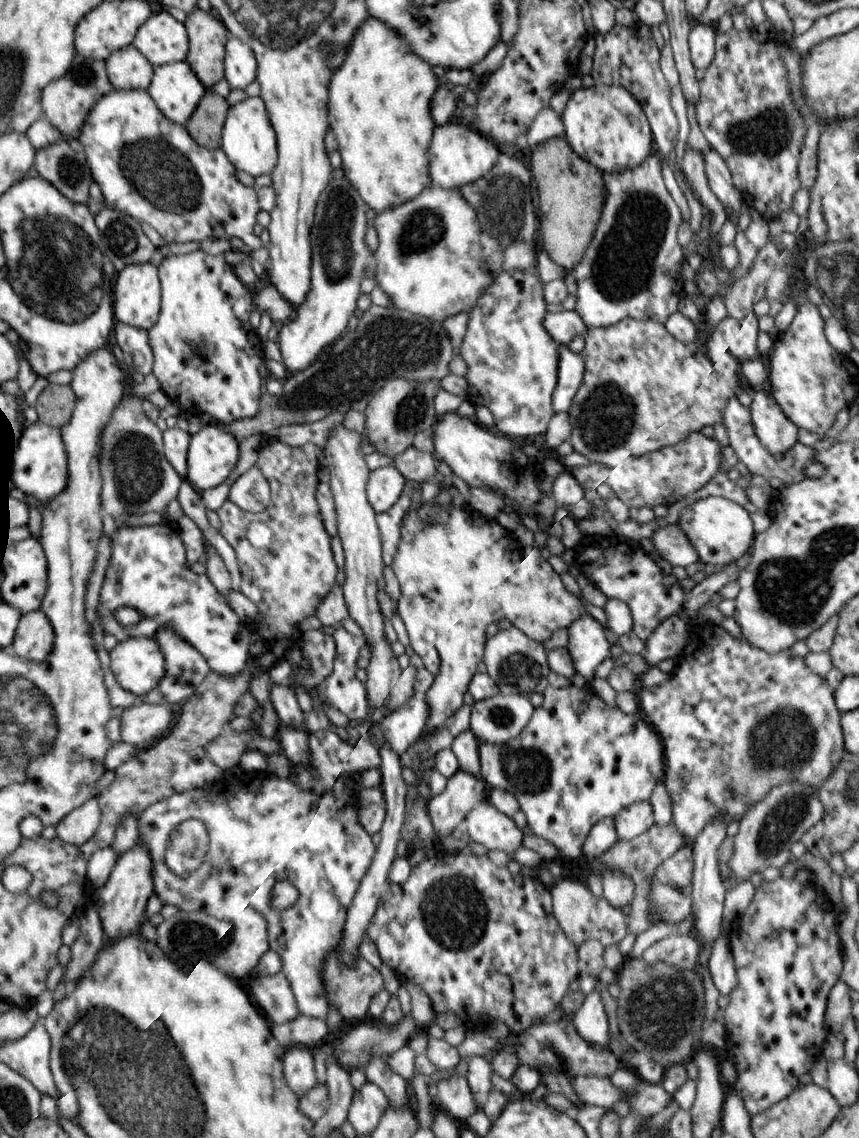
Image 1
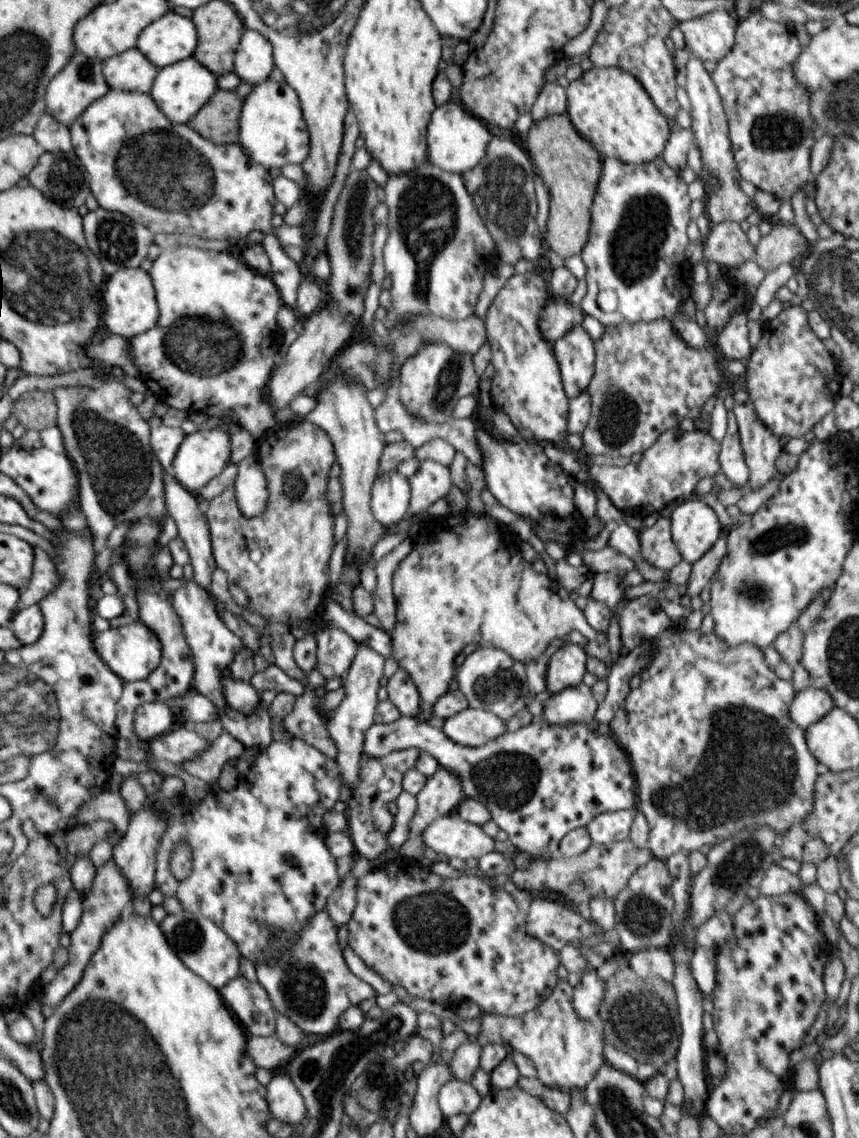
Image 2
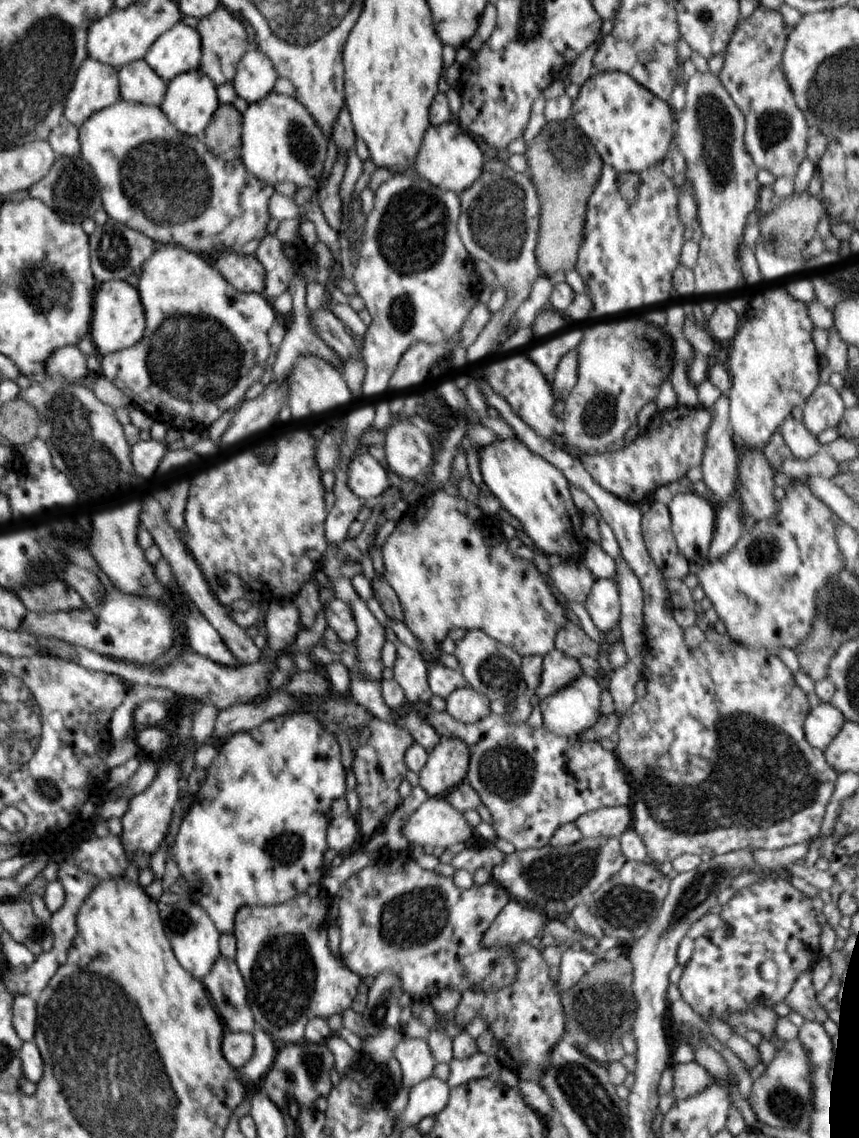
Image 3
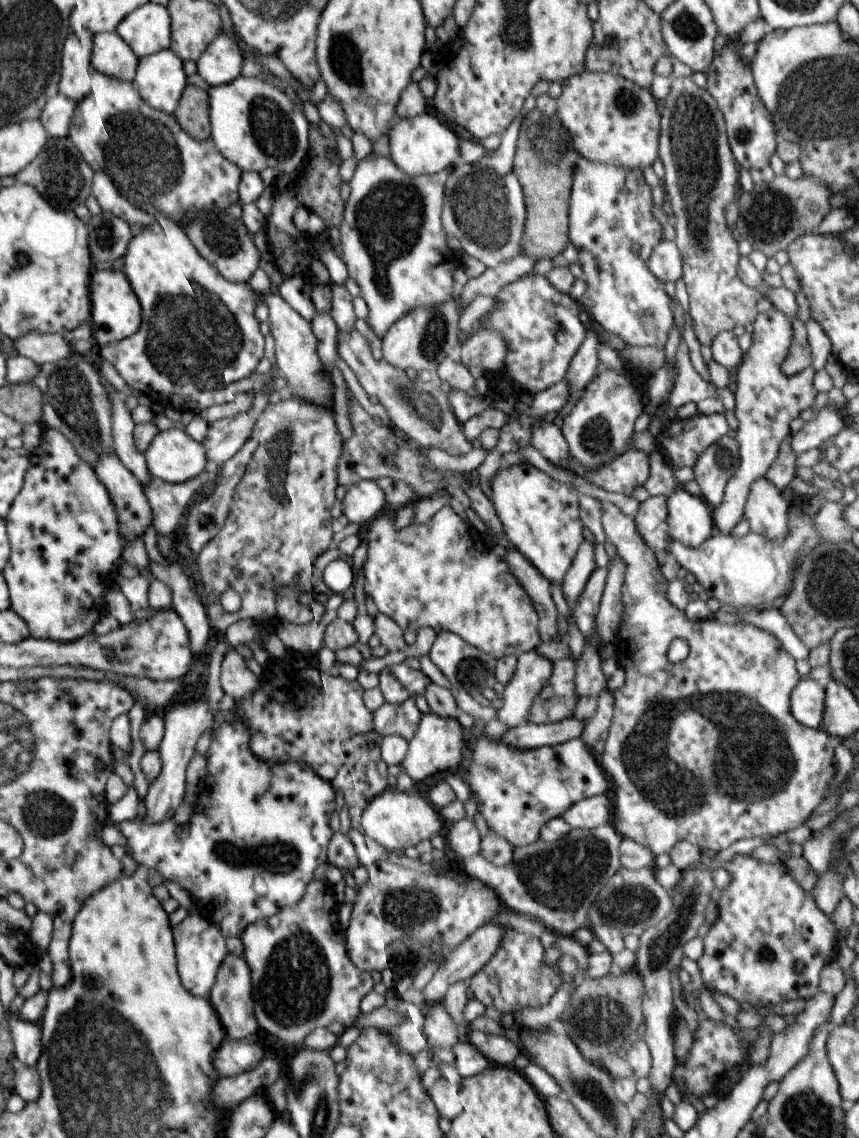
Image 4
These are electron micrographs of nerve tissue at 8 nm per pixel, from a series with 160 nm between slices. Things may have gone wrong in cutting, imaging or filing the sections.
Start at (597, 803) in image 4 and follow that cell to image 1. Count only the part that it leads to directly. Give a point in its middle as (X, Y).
(637, 818)

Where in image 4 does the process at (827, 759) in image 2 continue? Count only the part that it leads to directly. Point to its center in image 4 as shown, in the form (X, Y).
(843, 717)

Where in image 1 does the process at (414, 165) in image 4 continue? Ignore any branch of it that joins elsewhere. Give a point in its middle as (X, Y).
(463, 157)

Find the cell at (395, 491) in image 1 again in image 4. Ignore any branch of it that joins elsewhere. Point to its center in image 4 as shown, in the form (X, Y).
(364, 501)

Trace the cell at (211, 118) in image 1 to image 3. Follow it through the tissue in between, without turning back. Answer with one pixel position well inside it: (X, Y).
(223, 133)

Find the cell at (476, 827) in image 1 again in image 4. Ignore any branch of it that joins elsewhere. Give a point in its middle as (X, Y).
(397, 820)

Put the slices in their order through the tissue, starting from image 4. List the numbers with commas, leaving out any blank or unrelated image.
4, 3, 2, 1

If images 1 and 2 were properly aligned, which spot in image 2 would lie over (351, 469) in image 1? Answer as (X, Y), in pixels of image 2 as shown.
(368, 467)

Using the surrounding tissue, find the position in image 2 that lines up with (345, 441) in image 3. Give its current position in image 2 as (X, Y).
(367, 470)

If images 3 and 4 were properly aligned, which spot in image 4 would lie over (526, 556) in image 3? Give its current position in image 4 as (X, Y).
(522, 559)

